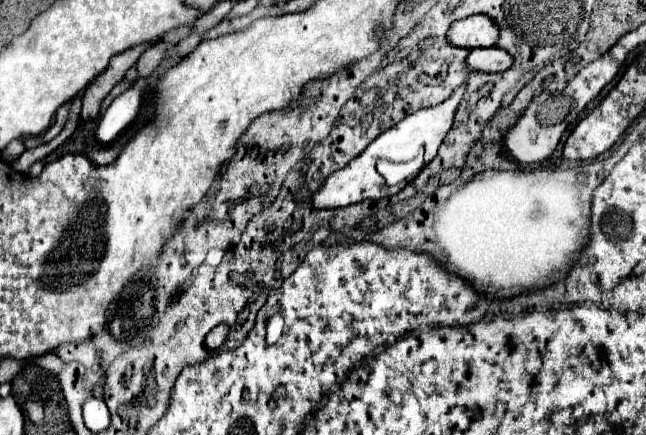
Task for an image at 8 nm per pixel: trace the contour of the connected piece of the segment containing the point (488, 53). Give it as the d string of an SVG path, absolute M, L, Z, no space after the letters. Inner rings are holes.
M497 46L473 48L467 58L467 66L479 72L503 72L511 68L511 64L513 64L513 56Z

